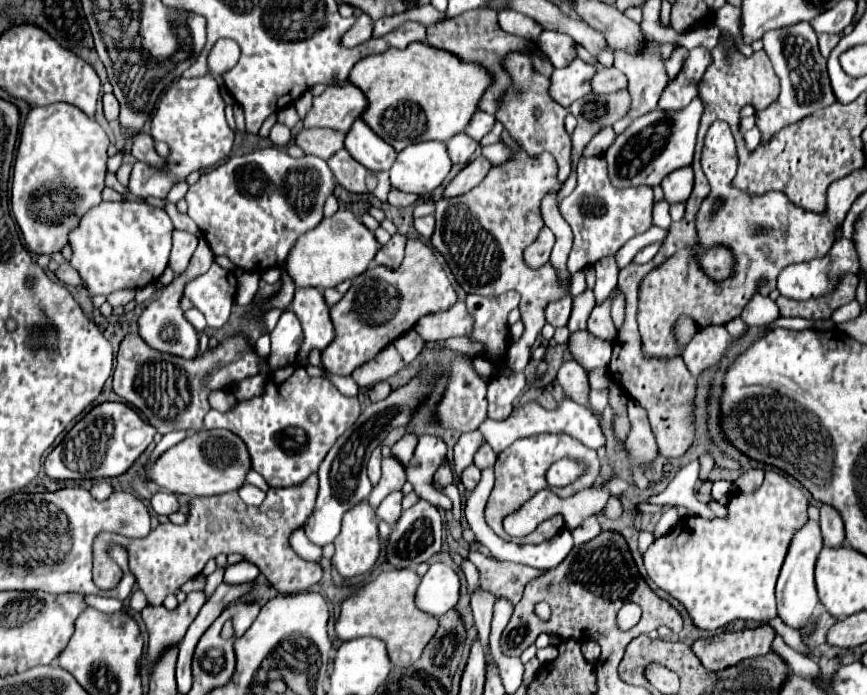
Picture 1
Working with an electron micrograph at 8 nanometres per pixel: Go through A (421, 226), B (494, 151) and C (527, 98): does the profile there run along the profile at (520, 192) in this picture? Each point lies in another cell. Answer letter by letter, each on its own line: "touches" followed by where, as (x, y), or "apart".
A: touches (434, 226)
B: touches (504, 161)
C: touches (553, 158)

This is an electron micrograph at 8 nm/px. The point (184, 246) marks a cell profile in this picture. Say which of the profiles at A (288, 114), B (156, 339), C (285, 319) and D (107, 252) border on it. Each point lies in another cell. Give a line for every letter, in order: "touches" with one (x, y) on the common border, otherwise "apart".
A: apart
B: touches (190, 258)
C: apart
D: touches (171, 247)

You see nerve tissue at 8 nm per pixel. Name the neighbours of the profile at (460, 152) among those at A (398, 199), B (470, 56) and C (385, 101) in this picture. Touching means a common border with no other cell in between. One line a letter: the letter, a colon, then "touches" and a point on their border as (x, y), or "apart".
A: apart
B: apart
C: touches (453, 135)

